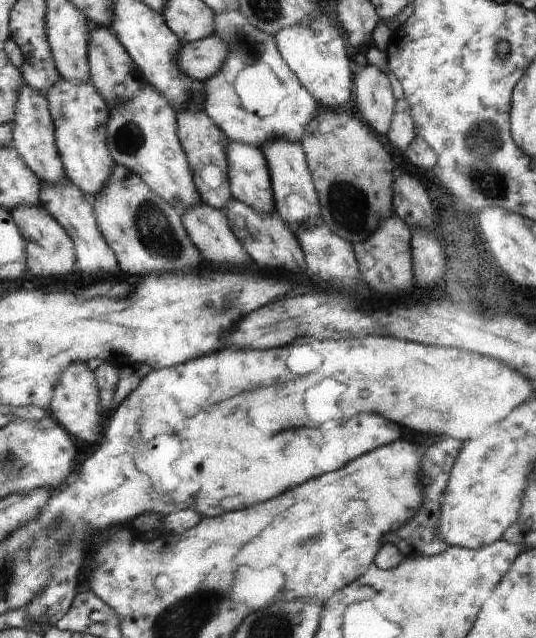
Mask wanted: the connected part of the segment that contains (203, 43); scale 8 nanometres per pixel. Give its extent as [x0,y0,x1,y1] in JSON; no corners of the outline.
[177,35,228,82]

